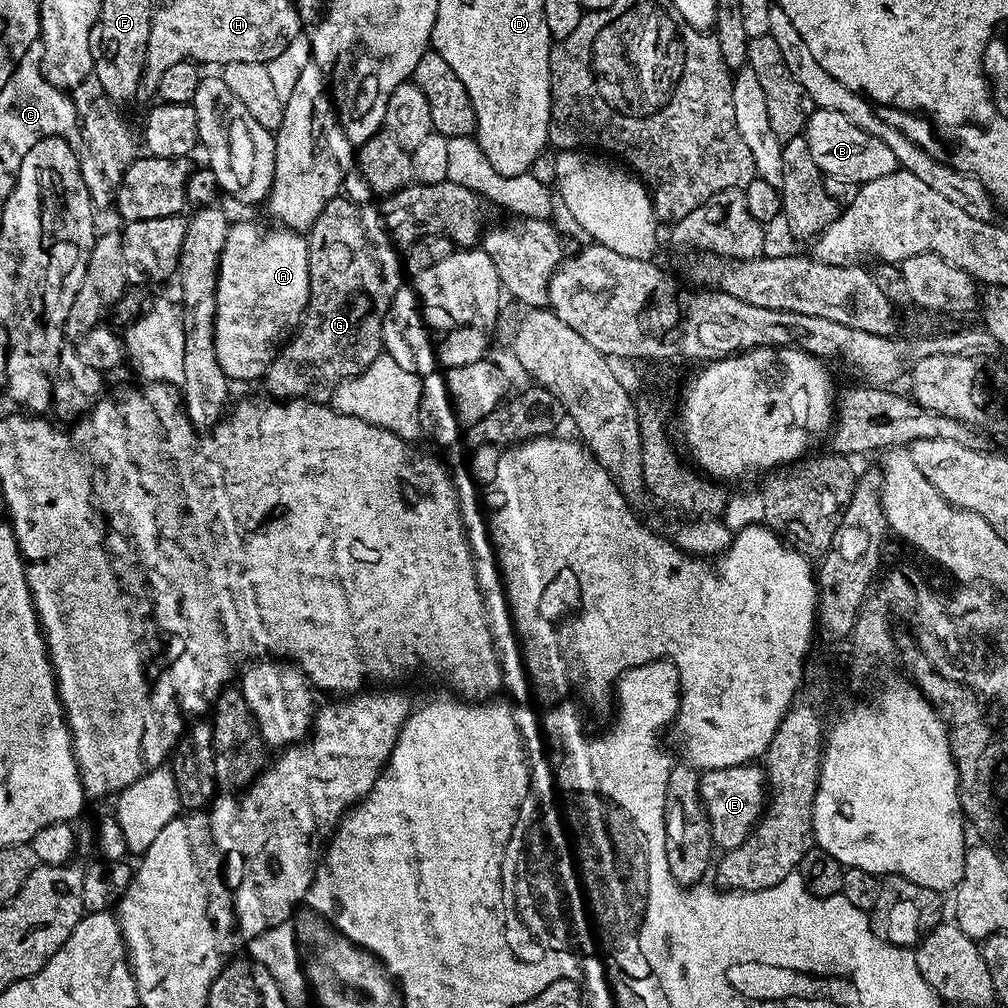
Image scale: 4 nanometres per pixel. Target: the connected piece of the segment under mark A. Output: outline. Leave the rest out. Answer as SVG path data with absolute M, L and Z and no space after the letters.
M244 220L241 224L233 223L228 230L226 246L220 259L220 273L216 279L216 353L222 370L228 376L229 381L256 380L263 377L265 371L272 364L273 358L279 349L283 348L292 339L292 333L300 327L304 318L304 311L308 309L308 295L310 294L310 274L308 273L308 241L299 231L283 226L271 226L263 228L260 224L251 224Z

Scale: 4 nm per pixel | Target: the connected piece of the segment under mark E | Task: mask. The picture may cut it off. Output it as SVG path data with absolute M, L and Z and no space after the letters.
M749 762L739 764L733 768L710 768L700 776L700 798L704 804L704 809L708 813L709 822L712 826L712 842L720 843L715 847L721 849L723 844L734 844L739 846L756 827L760 817L766 811L766 781L764 778L764 769L759 763Z

